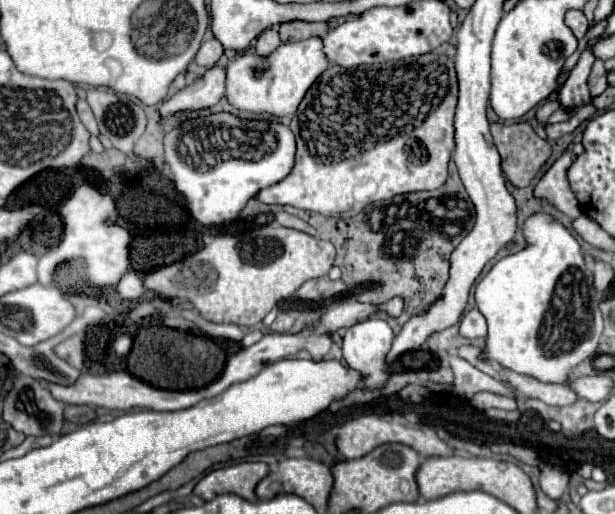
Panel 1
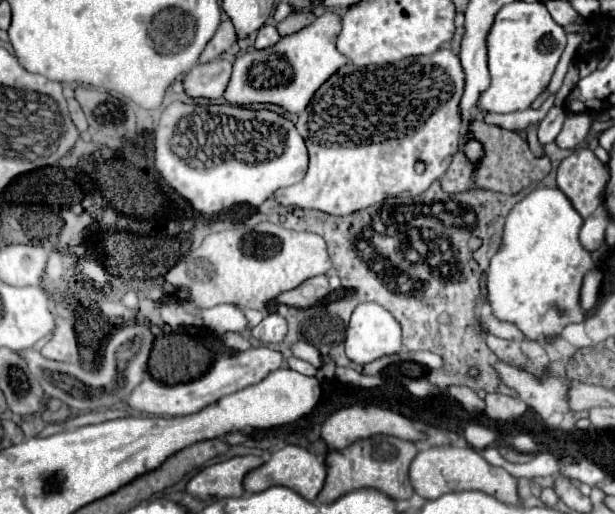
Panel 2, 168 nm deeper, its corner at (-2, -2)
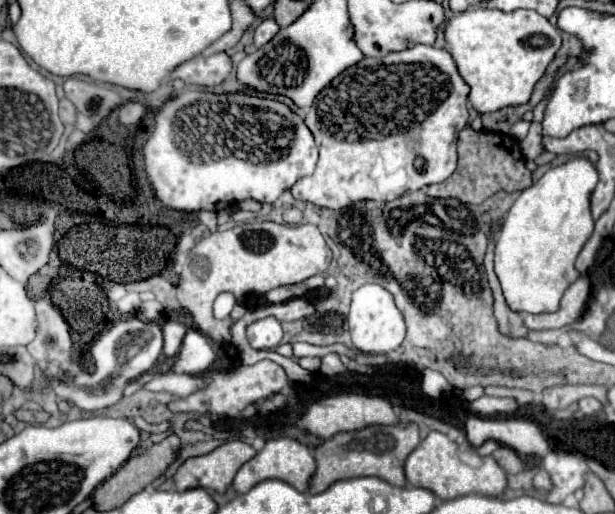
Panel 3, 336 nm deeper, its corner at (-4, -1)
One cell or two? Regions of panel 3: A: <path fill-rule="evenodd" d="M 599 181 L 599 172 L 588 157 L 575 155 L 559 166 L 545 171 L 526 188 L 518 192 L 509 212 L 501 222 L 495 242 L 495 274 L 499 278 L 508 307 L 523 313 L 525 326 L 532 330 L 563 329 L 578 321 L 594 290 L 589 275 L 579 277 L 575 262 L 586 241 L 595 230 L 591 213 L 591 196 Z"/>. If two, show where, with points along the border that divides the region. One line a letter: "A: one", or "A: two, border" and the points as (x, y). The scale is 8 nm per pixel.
A: two, border (579, 277), (563, 292), (555, 310), (543, 311), (541, 313), (523, 313)

